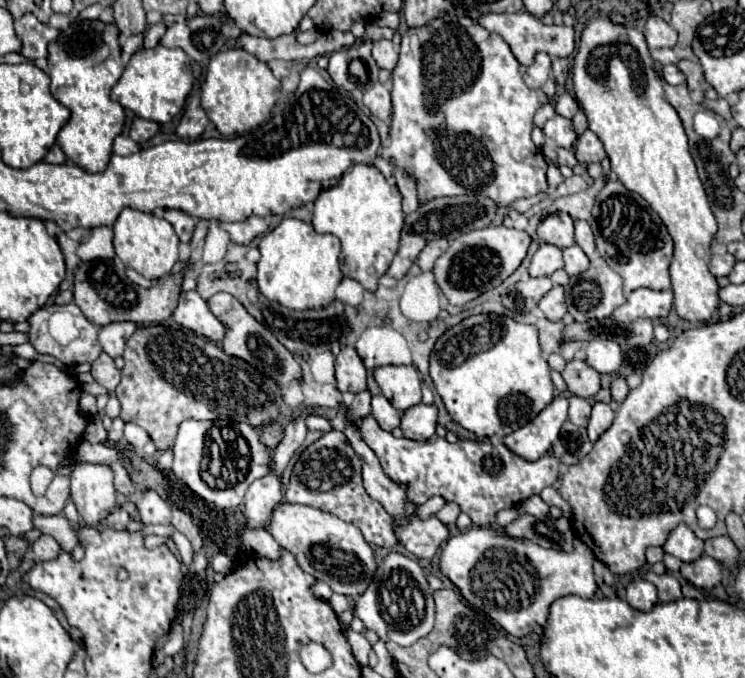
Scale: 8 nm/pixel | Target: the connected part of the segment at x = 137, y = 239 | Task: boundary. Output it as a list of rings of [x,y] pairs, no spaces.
[[[124,208],[118,220],[114,222],[114,248],[116,256],[124,262],[126,268],[136,270],[148,280],[168,276],[174,262],[178,260],[178,236],[174,228],[164,218],[132,208]]]

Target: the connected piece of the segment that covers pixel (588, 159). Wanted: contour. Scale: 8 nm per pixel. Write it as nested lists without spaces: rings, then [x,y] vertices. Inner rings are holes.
[[[586,130],[580,138],[578,138],[578,142],[576,142],[576,158],[580,160],[580,162],[584,162],[584,164],[592,164],[592,162],[602,162],[604,158],[606,158],[606,152],[604,152],[604,146],[602,146],[602,142],[600,142],[600,138],[594,134],[594,132],[590,132],[590,130]]]

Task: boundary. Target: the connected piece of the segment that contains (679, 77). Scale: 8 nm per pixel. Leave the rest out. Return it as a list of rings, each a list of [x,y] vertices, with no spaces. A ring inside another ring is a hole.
[[[674,64],[664,66],[664,68],[662,68],[662,74],[664,74],[664,80],[666,80],[668,84],[672,84],[672,86],[678,86],[678,84],[684,84],[684,82],[686,82],[684,74],[682,74],[682,72],[678,70],[678,66],[674,66]]]

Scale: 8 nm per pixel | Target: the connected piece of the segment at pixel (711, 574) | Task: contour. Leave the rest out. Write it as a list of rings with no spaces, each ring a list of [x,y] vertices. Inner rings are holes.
[[[704,554],[694,562],[682,564],[680,574],[696,588],[714,588],[722,580],[722,566]]]

